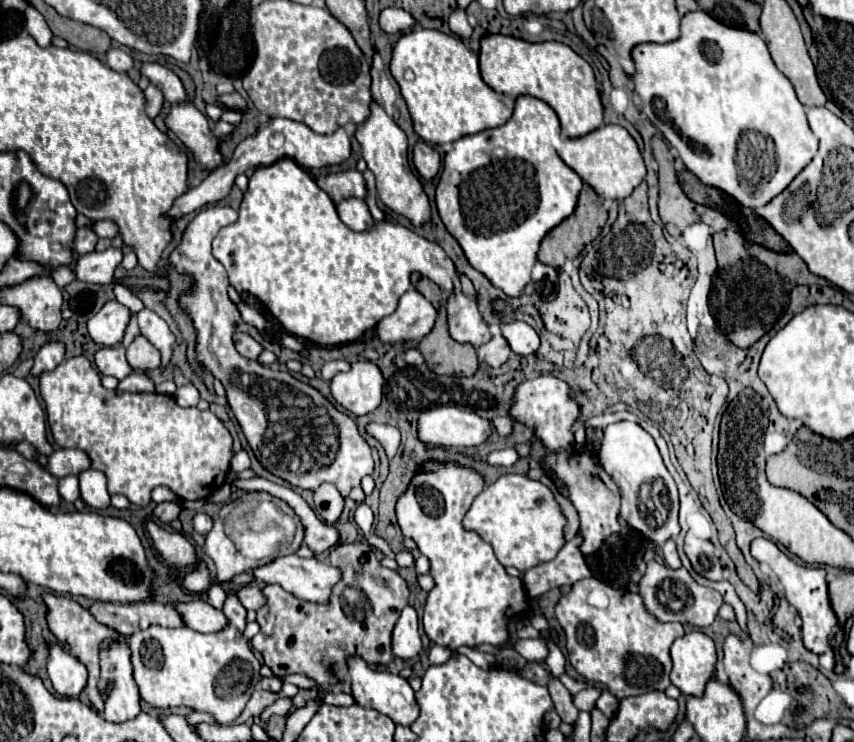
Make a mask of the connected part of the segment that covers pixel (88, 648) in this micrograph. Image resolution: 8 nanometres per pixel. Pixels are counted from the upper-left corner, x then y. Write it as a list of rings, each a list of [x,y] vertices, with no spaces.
[[[51,591],[41,593],[43,603],[47,607],[47,625],[49,631],[53,635],[55,641],[59,641],[61,645],[67,645],[71,655],[75,655],[89,671],[89,681],[87,681],[87,697],[91,701],[91,707],[95,707],[99,713],[103,711],[105,705],[105,691],[99,689],[99,649],[113,645],[115,641],[125,641],[125,637],[121,633],[115,633],[115,629],[107,629],[107,625],[99,625],[99,621],[95,621],[95,617],[91,617],[91,611],[83,605],[79,605],[77,601],[69,599],[69,597],[57,597]]]

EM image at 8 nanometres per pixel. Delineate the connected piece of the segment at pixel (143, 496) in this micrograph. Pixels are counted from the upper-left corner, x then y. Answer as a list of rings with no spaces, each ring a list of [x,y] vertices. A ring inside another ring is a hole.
[[[85,357],[65,359],[55,371],[43,373],[41,397],[45,401],[47,421],[55,443],[61,447],[83,449],[91,459],[91,467],[105,473],[111,495],[121,493],[131,503],[145,507],[151,501],[151,489],[157,485],[169,487],[181,499],[205,499],[223,485],[233,455],[233,439],[225,425],[211,411],[199,411],[197,407],[183,409],[171,395],[161,393],[113,395],[101,385],[99,373]]]

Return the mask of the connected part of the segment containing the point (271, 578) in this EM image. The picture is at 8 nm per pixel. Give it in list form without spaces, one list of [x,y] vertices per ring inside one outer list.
[[[297,555],[277,557],[275,561],[253,569],[253,575],[263,583],[277,583],[299,599],[313,603],[327,603],[331,587],[341,579],[337,567],[317,559],[301,559]]]

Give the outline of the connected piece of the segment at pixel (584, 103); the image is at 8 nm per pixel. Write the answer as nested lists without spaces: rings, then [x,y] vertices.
[[[489,33],[481,37],[479,69],[483,81],[497,93],[511,97],[531,95],[549,103],[561,121],[563,137],[587,135],[603,123],[603,105],[599,99],[593,69],[585,59],[581,59],[571,47],[563,43],[529,43],[523,39]]]

